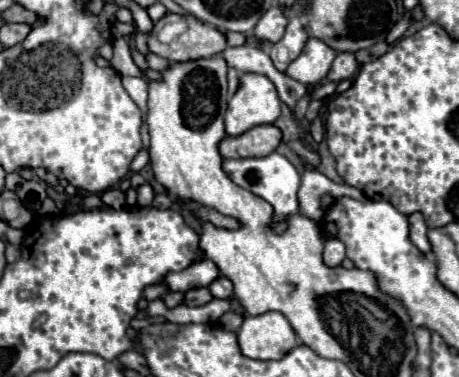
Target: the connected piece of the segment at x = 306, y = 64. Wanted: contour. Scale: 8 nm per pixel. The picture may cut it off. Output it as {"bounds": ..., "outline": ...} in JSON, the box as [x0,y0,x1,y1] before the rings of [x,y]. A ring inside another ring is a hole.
{"bounds":[286,38,336,84],"outline":[[[308,38],[304,50],[300,56],[288,66],[286,74],[302,84],[316,84],[326,80],[328,70],[336,58],[336,50],[332,50],[326,42],[320,42],[318,38]]]}

